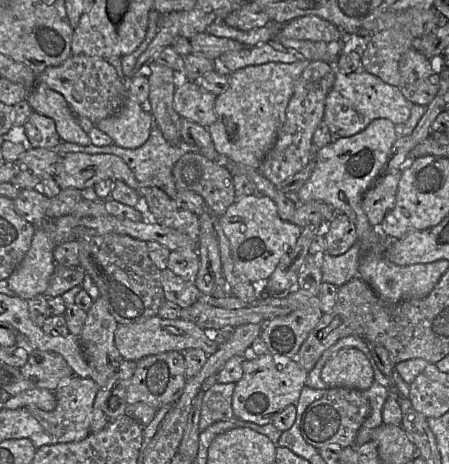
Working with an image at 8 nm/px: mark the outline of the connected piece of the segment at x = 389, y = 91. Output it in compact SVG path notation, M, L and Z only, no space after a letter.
M336 70L334 84L326 97L323 120L333 141L363 131L378 118L393 122L398 136L408 136L419 123L426 108L427 106L409 102L398 86L387 84L375 75L363 70L351 73Z

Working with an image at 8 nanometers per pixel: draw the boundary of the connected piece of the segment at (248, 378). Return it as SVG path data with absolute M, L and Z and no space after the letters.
M269 352L245 360L242 367L243 376L236 383L232 396L232 410L236 418L258 425L272 423L288 405L295 404L308 377L308 372L296 360L278 365Z

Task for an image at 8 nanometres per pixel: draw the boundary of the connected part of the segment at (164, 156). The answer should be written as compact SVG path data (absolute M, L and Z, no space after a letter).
M153 125L147 141L135 149L122 148L114 143L108 146L81 146L64 141L57 147L60 155L69 152L116 155L128 165L139 184L157 174L172 174L174 164L189 151L183 140L178 145L170 144L156 125Z

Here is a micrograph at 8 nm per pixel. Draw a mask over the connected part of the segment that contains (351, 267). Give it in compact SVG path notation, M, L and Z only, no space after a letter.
M358 241L342 255L332 256L323 252L322 281L339 287L358 276L358 265L362 249Z

